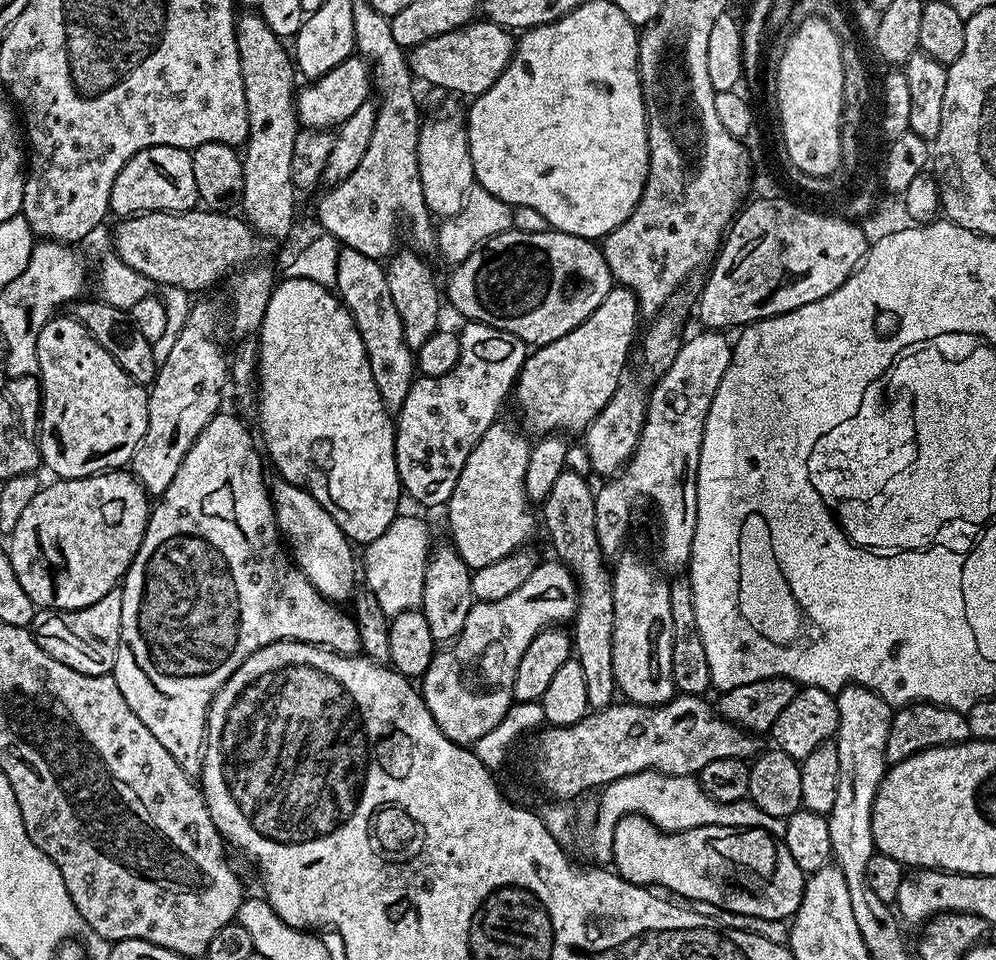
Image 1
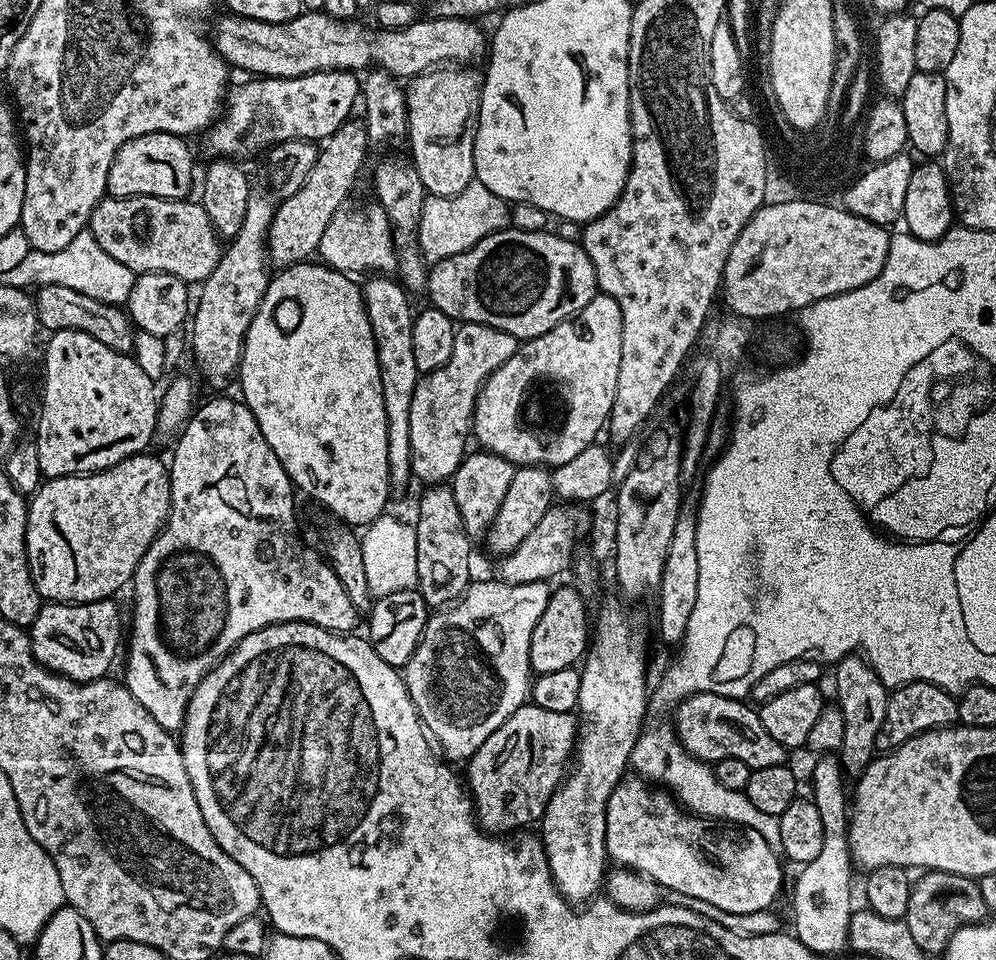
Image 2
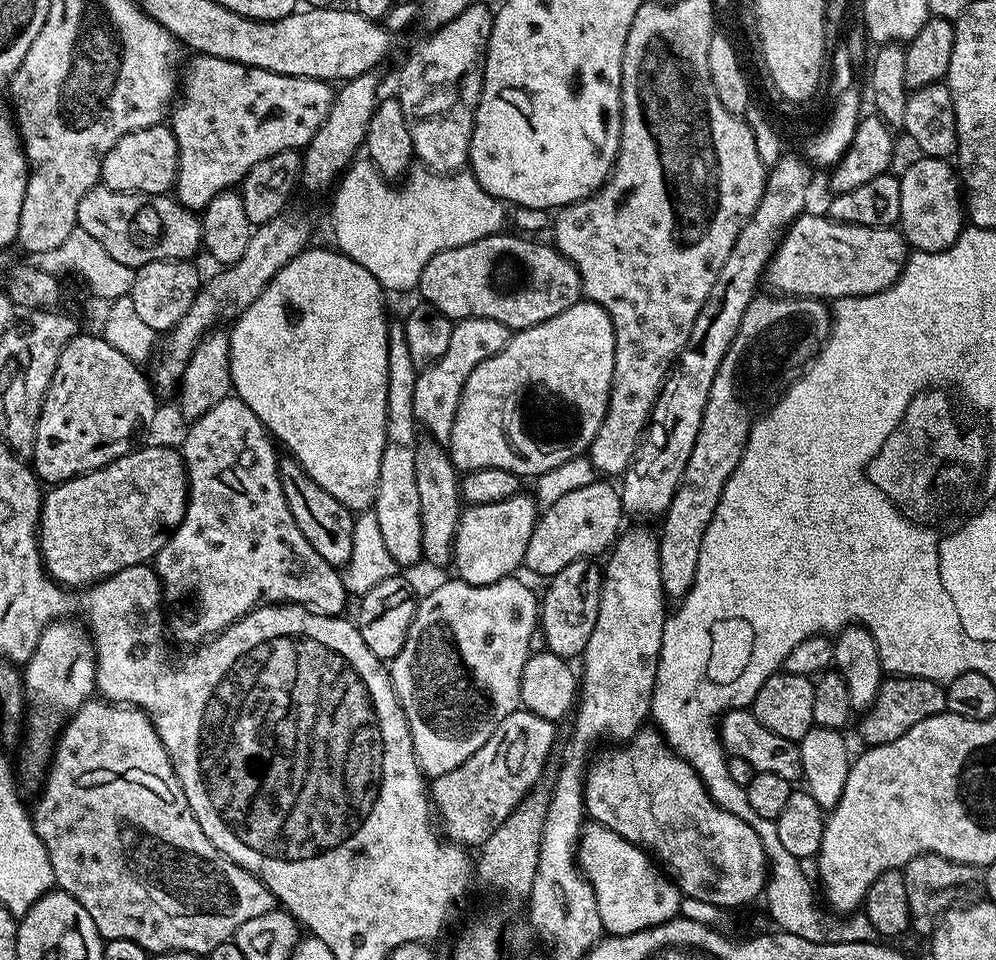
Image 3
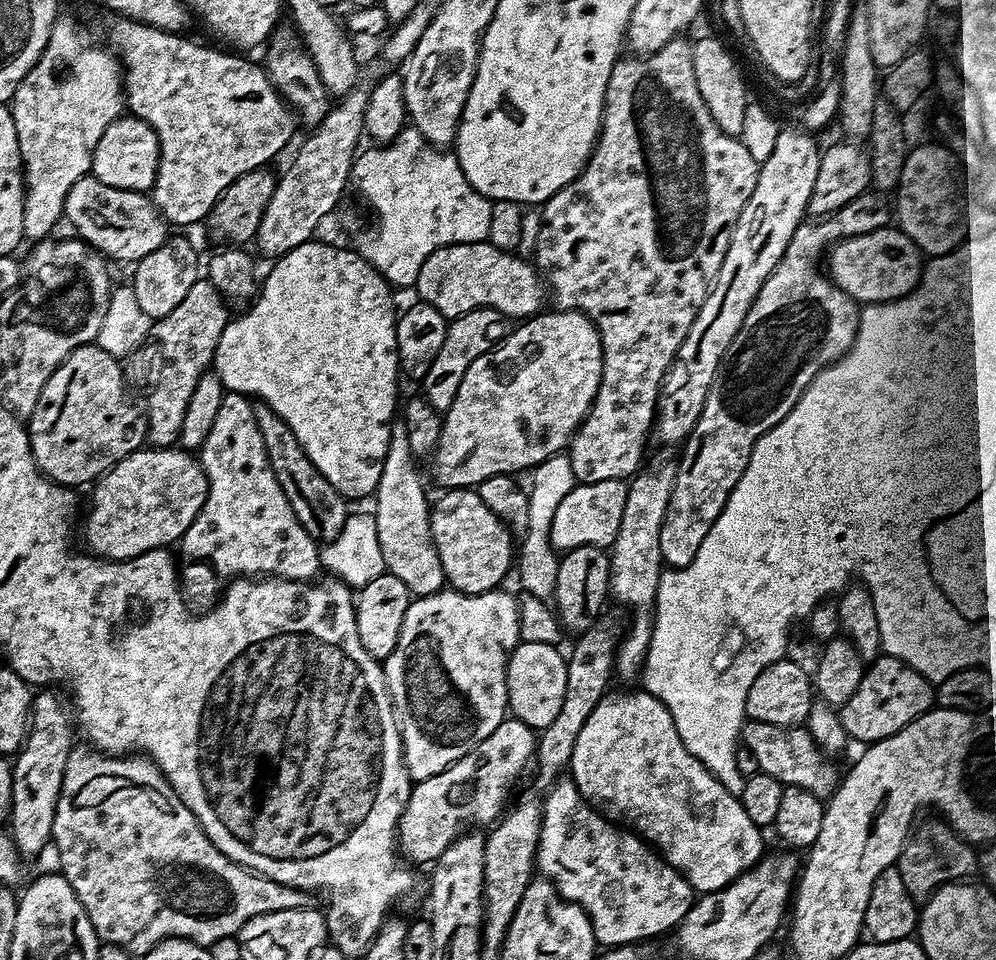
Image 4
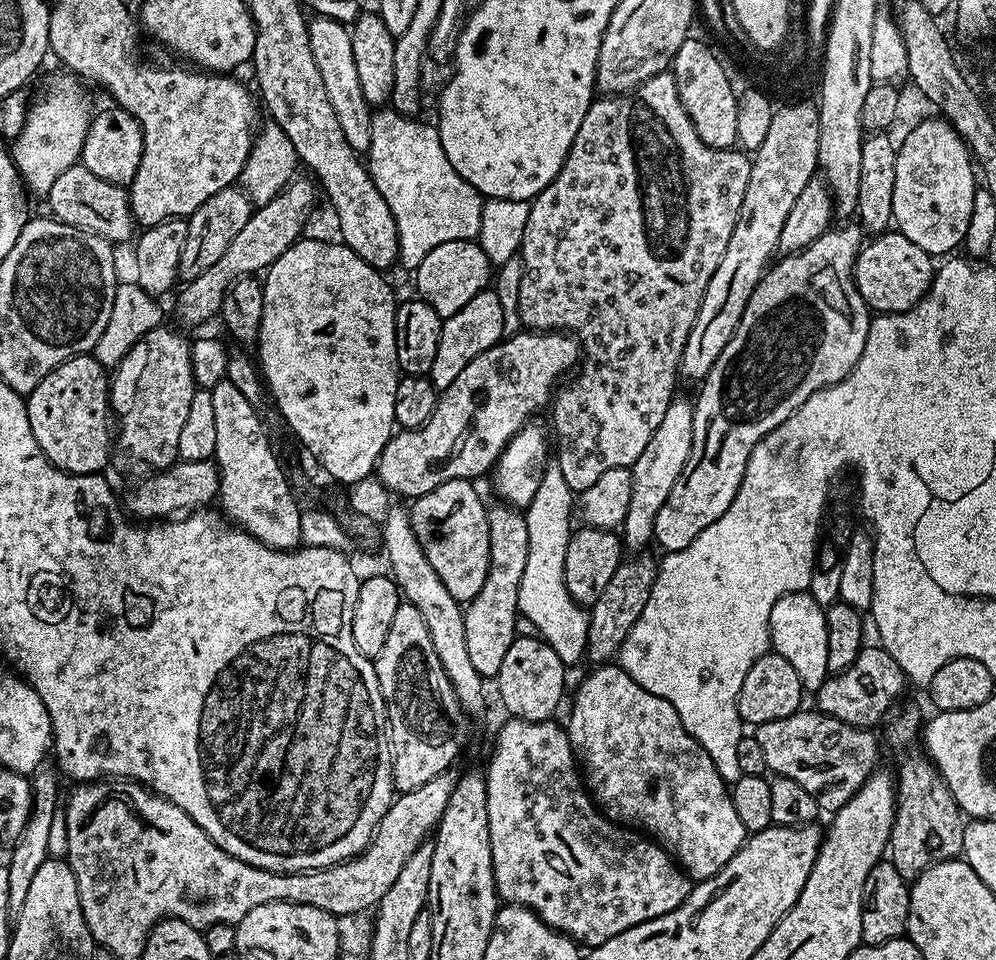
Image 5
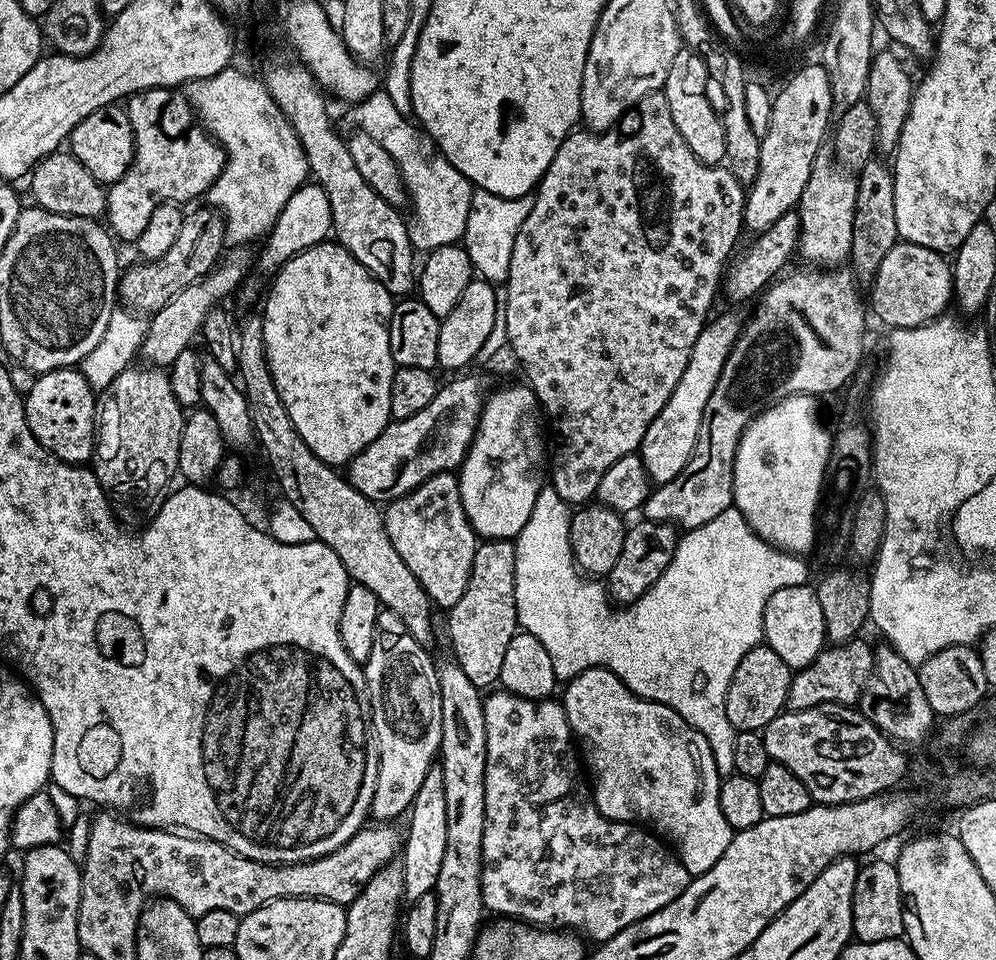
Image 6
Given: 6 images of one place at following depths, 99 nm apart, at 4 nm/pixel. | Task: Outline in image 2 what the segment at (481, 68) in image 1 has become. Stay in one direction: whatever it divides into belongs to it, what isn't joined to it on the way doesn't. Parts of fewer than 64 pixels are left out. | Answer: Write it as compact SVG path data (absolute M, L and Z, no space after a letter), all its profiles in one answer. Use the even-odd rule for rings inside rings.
M304 10L299 16L295 16L293 20L286 22L262 22L258 18L246 18L245 16L238 16L235 14L223 14L216 20L216 25L211 25L210 39L212 46L216 53L222 57L225 64L231 66L233 69L241 68L242 71L248 72L244 74L251 74L256 78L275 78L281 80L282 78L294 78L295 76L305 76L311 72L355 72L357 74L363 73L365 70L371 69L375 66L377 69L388 72L391 76L397 78L411 78L414 76L421 76L423 72L431 72L434 68L441 66L472 66L477 62L475 60L483 61L486 56L486 32L479 28L479 23L473 22L471 19L454 18L417 18L413 24L398 30L390 30L389 28L377 30L375 27L367 28L364 24L356 24L355 19L351 20L336 20L329 16L323 10Z

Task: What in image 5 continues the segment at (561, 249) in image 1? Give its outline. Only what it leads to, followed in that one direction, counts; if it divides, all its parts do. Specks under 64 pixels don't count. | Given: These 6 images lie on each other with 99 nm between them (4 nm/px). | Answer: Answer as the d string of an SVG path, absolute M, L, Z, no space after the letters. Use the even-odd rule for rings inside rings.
M459 240L458 242L442 242L442 246L434 246L426 258L414 270L416 276L416 288L419 299L424 300L431 308L436 311L440 317L453 316L474 298L474 294L485 291L489 287L490 281L494 276L494 266L486 258L482 246L476 240Z

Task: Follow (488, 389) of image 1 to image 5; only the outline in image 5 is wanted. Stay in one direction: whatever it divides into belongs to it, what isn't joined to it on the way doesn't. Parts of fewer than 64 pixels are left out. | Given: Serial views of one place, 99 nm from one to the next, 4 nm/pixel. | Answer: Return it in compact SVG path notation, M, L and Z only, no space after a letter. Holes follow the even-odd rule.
M485 290L474 294L458 314L443 317L440 325L440 341L438 342L438 354L434 354L434 366L430 373L432 385L438 390L446 389L478 354L490 350L494 345L505 339L503 332L502 305L498 300L498 294L494 290Z

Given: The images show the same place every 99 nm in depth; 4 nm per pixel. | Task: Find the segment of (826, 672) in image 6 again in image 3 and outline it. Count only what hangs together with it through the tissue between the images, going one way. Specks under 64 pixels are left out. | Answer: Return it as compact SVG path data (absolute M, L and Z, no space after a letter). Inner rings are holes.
M889 675L881 682L874 702L861 715L864 717L860 720L860 736L868 746L894 742L894 738L902 738L902 734L910 730L910 726L918 726L918 722L942 714L947 706L946 688L941 681L917 676Z

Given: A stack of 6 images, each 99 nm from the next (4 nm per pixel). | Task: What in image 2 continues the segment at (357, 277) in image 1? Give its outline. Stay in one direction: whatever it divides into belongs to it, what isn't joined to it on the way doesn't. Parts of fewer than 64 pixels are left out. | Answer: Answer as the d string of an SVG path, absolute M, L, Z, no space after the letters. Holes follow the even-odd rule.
M372 274L363 281L366 318L370 318L370 330L374 334L374 346L378 350L378 370L382 378L382 402L386 406L386 462L388 463L388 483L393 489L404 488L413 479L410 462L410 402L414 402L414 386L422 373L414 362L414 308L408 305L410 299L399 279L386 274Z

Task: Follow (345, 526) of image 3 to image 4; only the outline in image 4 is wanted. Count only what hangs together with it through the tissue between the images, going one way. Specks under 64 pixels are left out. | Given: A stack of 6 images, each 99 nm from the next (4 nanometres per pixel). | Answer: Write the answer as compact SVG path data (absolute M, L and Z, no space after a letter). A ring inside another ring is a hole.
M265 400L253 403L254 422L258 422L258 430L262 434L262 442L266 446L266 458L274 470L274 478L278 478L278 486L282 486L282 494L286 494L286 502L290 502L290 510L302 522L306 534L310 534L317 542L333 540L342 530L346 518L350 514L350 504L340 495L330 482L310 462L306 450L302 450L302 442L294 438L294 430L282 422L280 415ZM349 507L349 508L348 508Z

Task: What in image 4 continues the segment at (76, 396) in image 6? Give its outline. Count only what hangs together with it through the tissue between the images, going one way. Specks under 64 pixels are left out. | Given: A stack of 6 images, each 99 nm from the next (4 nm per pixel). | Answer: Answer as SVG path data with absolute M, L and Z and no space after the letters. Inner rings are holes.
M94 342L71 352L50 374L36 409L26 420L36 465L49 480L65 486L91 485L113 464L145 447L148 421L128 401L124 380L126 384L121 361Z

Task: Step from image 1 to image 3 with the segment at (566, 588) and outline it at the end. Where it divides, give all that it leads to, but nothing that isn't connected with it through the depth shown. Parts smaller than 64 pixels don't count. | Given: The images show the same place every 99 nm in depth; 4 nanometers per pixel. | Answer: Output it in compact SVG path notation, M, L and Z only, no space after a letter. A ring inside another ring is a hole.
M451 578L445 584L437 586L433 592L423 593L422 599L417 603L414 622L410 622L410 630L406 634L406 642L402 650L390 662L390 675L392 677L392 688L396 692L396 697L400 703L400 708L404 711L406 722L410 726L412 735L412 748L416 752L416 761L420 763L420 768L425 777L435 778L462 766L474 750L478 750L498 730L498 726L510 714L514 714L520 707L520 683L522 682L522 670L526 666L530 649L533 647L532 635L538 632L538 596L531 592L522 581L517 578L499 580L486 586L474 586L459 578Z

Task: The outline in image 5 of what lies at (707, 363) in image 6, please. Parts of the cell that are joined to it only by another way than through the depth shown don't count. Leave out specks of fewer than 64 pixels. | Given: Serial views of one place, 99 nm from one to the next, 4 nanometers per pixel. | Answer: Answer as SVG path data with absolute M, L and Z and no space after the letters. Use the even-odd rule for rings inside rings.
M673 398L662 422L658 422L658 430L650 434L646 450L642 450L642 454L638 454L638 458L632 463L630 508L626 510L622 525L622 544L625 549L644 550L647 549L644 548L647 544L653 543L654 518L662 508L662 502L670 498L670 490L674 490L674 482L678 482L678 474L682 474L682 466L686 466L686 458L690 458L693 407L691 399Z

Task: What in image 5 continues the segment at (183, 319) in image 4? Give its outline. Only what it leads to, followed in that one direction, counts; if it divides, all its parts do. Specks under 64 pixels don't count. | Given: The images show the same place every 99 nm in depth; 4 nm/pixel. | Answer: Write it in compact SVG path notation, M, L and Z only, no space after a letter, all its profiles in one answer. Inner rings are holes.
M161 326L150 330L142 337L139 342L133 346L126 354L126 358L122 358L122 362L116 365L114 375L110 380L110 408L113 413L120 415L120 433L114 436L114 456L121 460L128 468L137 468L140 474L148 474L153 470L161 468L169 468L170 465L177 463L178 460L178 438L182 435L182 425L186 423L186 413L190 411L190 398L194 398L194 394L198 391L198 385L194 374L192 373L192 346L189 337L184 337L182 333L175 332L172 328Z

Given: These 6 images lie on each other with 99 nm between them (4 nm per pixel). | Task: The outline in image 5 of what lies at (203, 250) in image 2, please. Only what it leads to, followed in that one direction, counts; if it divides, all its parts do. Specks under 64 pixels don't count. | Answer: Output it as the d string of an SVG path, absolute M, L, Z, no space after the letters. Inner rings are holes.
M77 162L70 166L70 170L62 170L62 174L58 174L58 182L54 182L48 191L46 203L47 211L55 219L83 232L93 232L113 245L119 246L123 240L133 239L134 221L127 191L121 185L98 178L98 174L90 174L83 162Z

